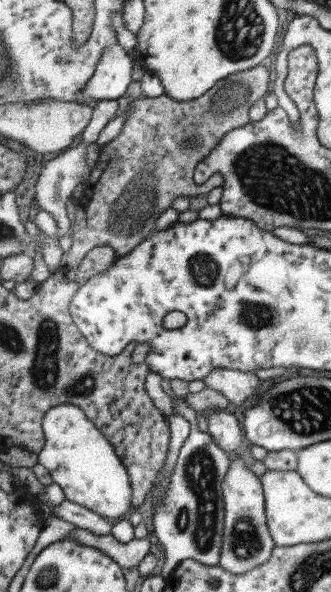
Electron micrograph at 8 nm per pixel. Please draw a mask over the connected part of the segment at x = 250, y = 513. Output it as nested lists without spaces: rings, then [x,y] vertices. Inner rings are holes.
[[[236,458],[231,461],[227,479],[223,483],[225,499],[225,528],[223,533],[223,550],[219,565],[230,573],[248,573],[271,559],[275,549],[267,522],[266,499],[261,478],[256,477],[247,468],[244,459]]]

